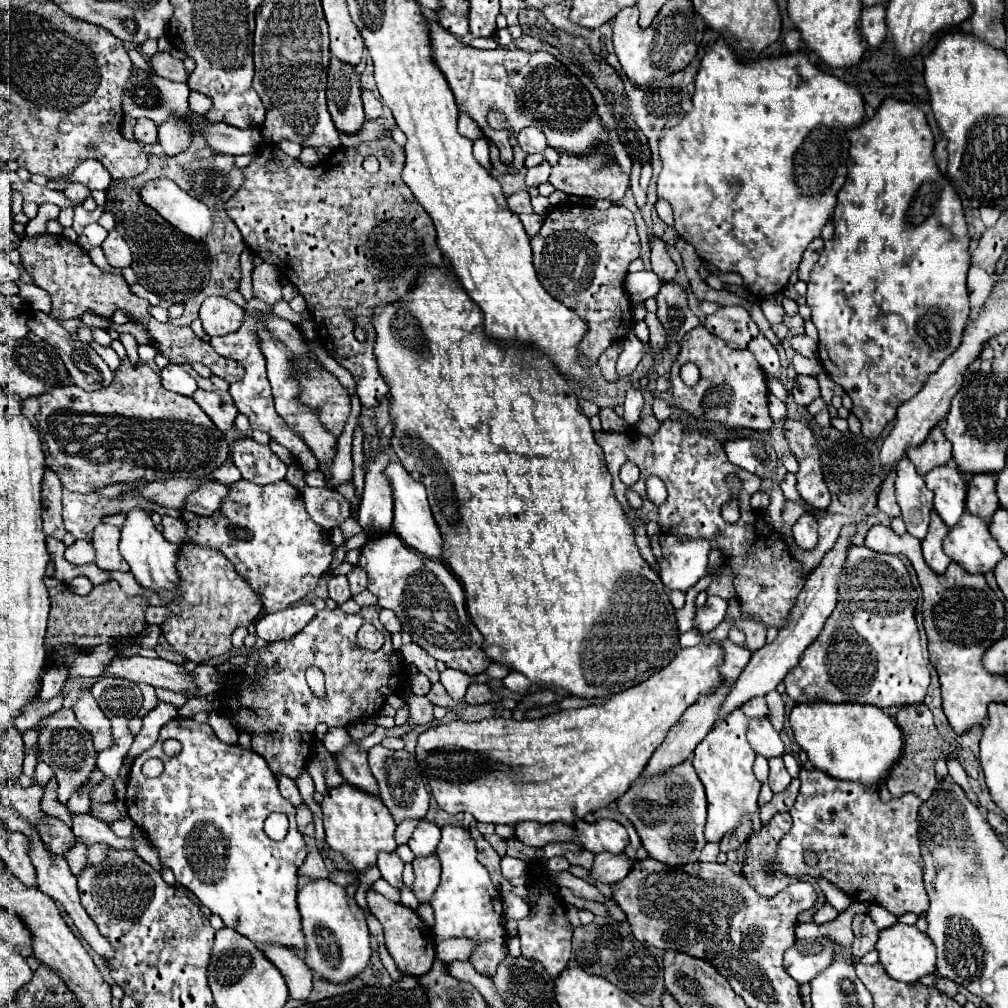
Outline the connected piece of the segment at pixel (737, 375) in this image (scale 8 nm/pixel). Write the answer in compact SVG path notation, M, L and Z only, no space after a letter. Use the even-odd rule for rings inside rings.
M698 326L688 332L688 336L684 336L682 350L670 372L670 384L674 404L694 416L704 416L706 420L720 422L732 428L754 428L760 432L772 428L764 370L748 350L728 348L726 342L712 336L704 326ZM688 362L696 364L700 370L700 382L696 386L686 386L680 378L680 368Z

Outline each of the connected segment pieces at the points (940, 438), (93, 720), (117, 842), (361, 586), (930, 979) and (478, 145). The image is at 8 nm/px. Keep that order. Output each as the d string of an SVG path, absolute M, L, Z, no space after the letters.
M936 424L932 428L932 432L928 434L928 440L924 440L924 444L908 450L908 458L916 464L916 472L920 476L928 474L936 466L946 464L952 458L952 444L948 444L940 424Z
M88 688L80 690L82 698L74 706L74 714L78 722L90 732L96 752L102 752L112 746L112 730L110 720L104 716L104 712L98 708L96 700L92 700L92 694Z
M70 812L68 814L72 816L72 832L76 836L76 842L82 842L82 844L108 844L112 848L128 848L128 850L134 850L134 842L132 838L116 838L116 834L108 828L106 822L90 816L90 814L76 814L76 812Z
M354 566L354 568L352 568L352 572L348 574L348 580L350 580L350 590L352 590L352 594L358 594L358 592L366 590L368 576L366 576L366 572L364 572L360 566Z
M928 974L928 976L924 976L924 978L920 978L924 984L930 984L930 986L936 986L940 992L944 992L944 994L948 994L950 998L952 996L956 996L958 994L958 986L952 982L952 980L948 980L948 978L942 978L942 976L936 976L936 974Z
M480 138L480 140L474 142L474 156L476 156L476 160L478 160L486 170L492 170L490 156L488 156L488 142L486 142L486 138Z

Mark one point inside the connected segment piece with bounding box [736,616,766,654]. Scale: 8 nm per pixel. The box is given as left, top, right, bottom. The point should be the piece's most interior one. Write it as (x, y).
(755, 633)

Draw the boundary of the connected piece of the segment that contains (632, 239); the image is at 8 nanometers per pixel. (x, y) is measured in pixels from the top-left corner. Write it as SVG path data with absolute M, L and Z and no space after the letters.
M568 202L546 216L540 232L532 238L532 250L542 288L588 324L578 354L598 362L600 354L614 342L624 340L622 336L634 324L632 304L624 292L628 264L640 256L640 238L632 212L624 206L598 210Z

